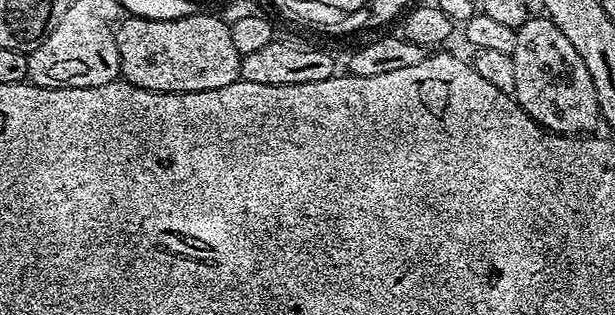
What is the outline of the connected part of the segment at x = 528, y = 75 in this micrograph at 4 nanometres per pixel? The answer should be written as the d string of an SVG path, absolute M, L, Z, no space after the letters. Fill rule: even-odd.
M546 16L528 17L516 27L511 49L516 105L548 133L581 136L598 127L599 105L593 80L584 60L565 34Z

